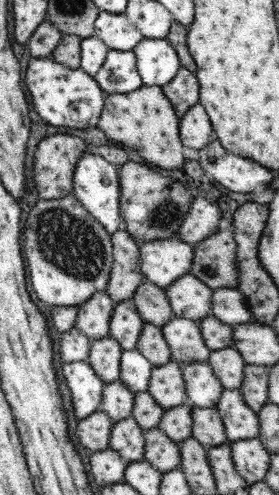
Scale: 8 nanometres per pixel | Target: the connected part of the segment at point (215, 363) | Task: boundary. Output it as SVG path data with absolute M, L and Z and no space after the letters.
M231 347L213 350L209 354L208 362L224 388L240 390L246 362L237 349Z

